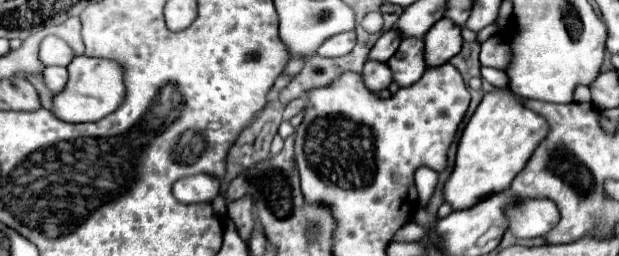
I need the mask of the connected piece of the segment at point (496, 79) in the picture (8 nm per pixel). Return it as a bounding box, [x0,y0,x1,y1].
[482,66,508,88]

